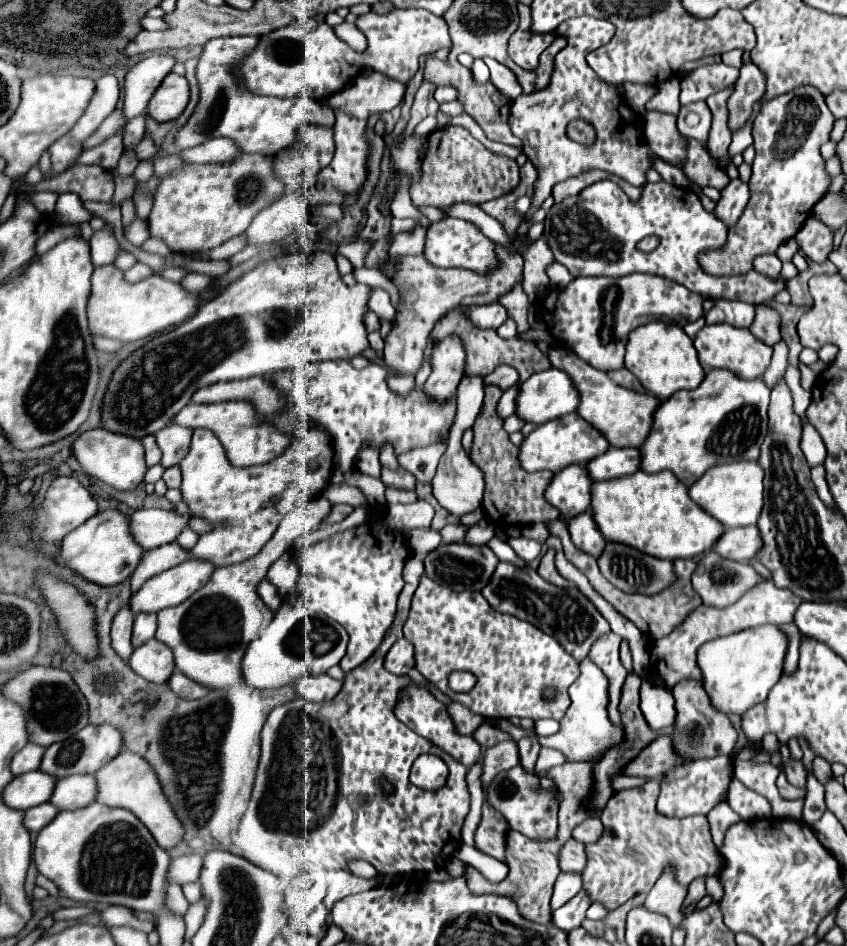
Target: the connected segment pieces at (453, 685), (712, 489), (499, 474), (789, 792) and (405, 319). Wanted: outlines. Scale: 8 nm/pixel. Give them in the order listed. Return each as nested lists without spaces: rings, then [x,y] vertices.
[[[454,671],[449,676],[449,688],[454,692],[468,692],[477,682],[477,678],[470,672]]]
[[[735,462],[709,468],[689,488],[689,496],[725,528],[757,524],[757,518],[763,508],[763,468],[757,462]]]
[[[495,386],[485,388],[485,410],[481,416],[477,416],[473,424],[475,440],[473,440],[473,450],[471,450],[471,460],[483,470],[485,474],[485,498],[483,498],[483,508],[491,524],[497,528],[505,526],[523,526],[527,522],[547,522],[559,518],[559,512],[551,508],[543,500],[543,492],[547,484],[551,482],[553,472],[523,472],[519,468],[519,462],[515,460],[517,456],[517,446],[509,442],[509,434],[503,430],[503,420],[495,412],[495,404],[501,398],[501,390]]]
[[[781,772],[779,778],[777,778],[777,788],[779,788],[781,798],[785,798],[785,800],[795,800],[795,798],[803,798],[803,796],[805,796],[805,790],[799,792],[799,788],[791,786],[791,784],[787,782],[787,778],[785,778],[783,772]]]
[[[497,246],[499,256],[503,256],[503,268],[491,276],[491,280],[479,280],[471,272],[463,270],[443,270],[427,264],[423,256],[395,256],[395,270],[389,274],[391,282],[399,290],[399,306],[393,316],[391,332],[385,336],[385,362],[399,370],[415,374],[423,362],[423,350],[431,342],[431,330],[435,320],[453,310],[457,304],[493,304],[503,294],[507,294],[523,274],[523,258],[513,256],[501,246]]]

